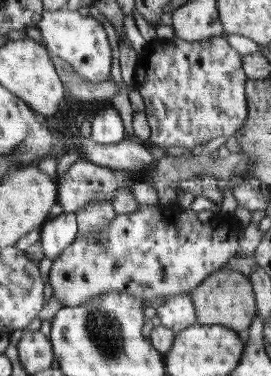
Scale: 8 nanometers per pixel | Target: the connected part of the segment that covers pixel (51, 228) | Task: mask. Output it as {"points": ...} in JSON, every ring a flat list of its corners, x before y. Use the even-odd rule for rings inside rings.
{"points":[[64,212,48,219,39,230,39,239,44,255,51,261,60,258,66,248,79,236,79,220,74,212]]}

